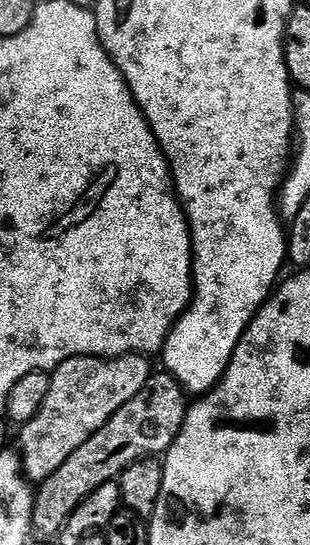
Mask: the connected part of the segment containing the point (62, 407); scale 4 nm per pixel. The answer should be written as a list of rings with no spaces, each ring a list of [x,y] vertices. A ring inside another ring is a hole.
[[[128,352],[125,356],[76,356],[67,358],[67,362],[54,368],[49,377],[51,390],[47,390],[47,398],[43,398],[39,414],[35,414],[35,418],[20,429],[19,451],[25,475],[30,481],[40,482],[51,478],[51,474],[55,474],[55,470],[59,470],[59,466],[63,466],[63,462],[67,462],[67,458],[71,458],[71,454],[83,446],[83,442],[93,437],[118,410],[127,406],[127,402],[131,402],[131,398],[135,398],[135,394],[147,386],[147,378],[153,375],[155,368],[149,363],[150,357]]]

